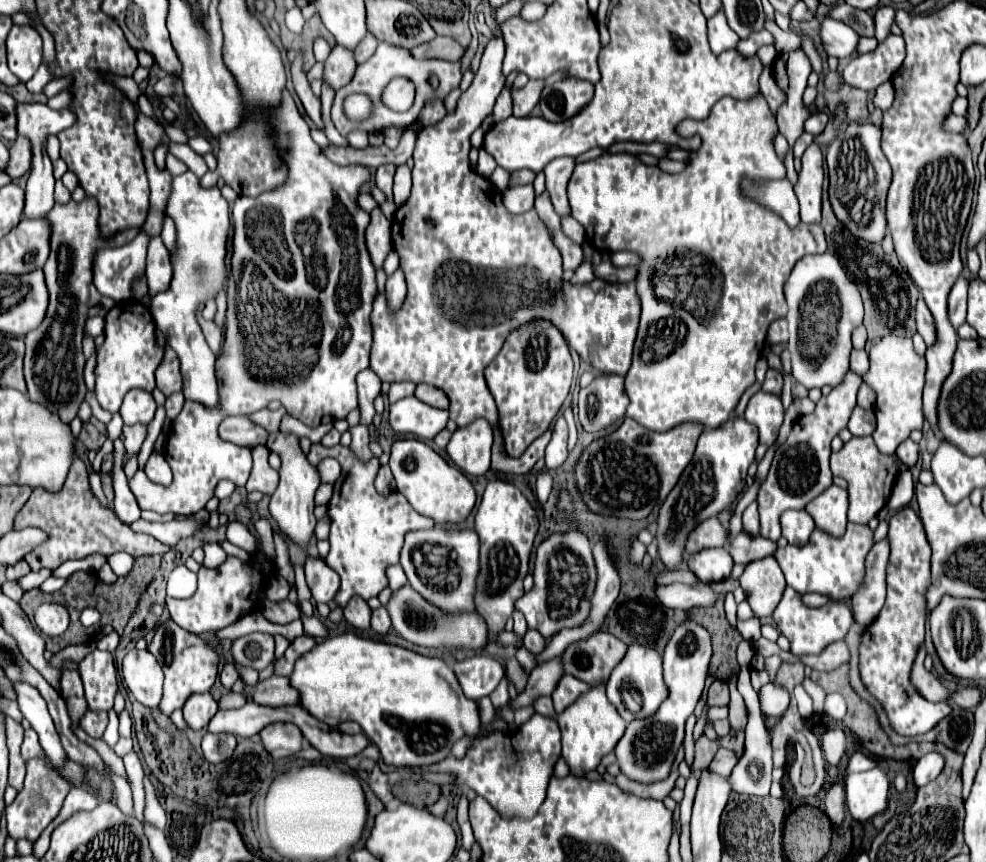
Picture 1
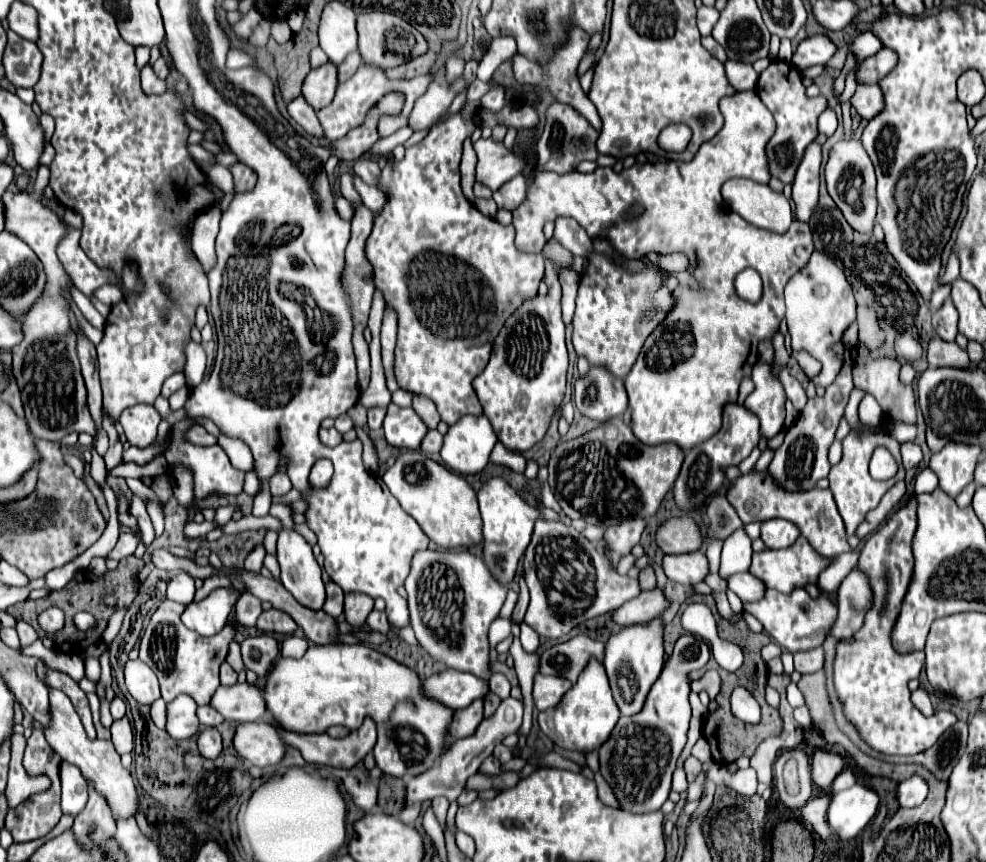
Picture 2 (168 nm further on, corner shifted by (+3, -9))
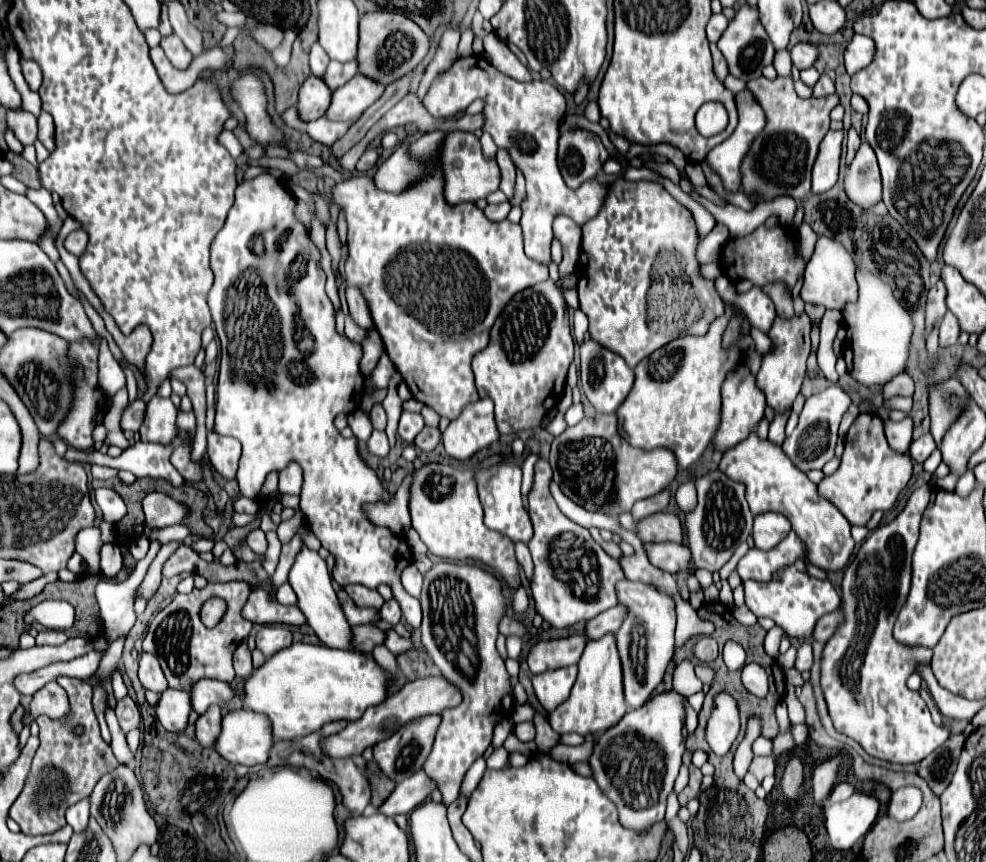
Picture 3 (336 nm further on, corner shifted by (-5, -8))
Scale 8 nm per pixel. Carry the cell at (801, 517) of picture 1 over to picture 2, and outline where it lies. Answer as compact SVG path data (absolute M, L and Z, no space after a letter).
M768 519L768 521L762 521L760 539L770 549L790 547L798 537L800 537L800 531L790 521L784 521L784 519Z

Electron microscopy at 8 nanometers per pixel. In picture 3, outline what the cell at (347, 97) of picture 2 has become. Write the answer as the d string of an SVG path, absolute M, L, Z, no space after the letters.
M358 72L350 82L332 92L332 104L326 110L326 118L336 122L358 122L364 110L370 108L382 92L384 84Z

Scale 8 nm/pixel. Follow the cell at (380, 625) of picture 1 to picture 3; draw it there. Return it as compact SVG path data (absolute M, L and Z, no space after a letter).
M394 598L388 600L388 602L384 602L384 606L380 608L380 618L384 622L388 622L390 626L396 626L400 622L402 614L400 614L400 606L398 606L398 602L394 602Z

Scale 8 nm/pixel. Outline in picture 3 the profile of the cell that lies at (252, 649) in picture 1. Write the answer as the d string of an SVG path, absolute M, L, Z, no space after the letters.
M268 626L262 628L256 634L256 648L266 656L272 658L276 652L288 648L292 644L292 634L286 628L278 628L278 626Z

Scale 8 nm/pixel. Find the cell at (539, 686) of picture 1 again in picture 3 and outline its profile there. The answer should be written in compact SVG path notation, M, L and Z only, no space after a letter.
M424 770L418 774L412 774L404 782L400 782L390 798L380 806L380 812L386 816L396 816L396 814L410 814L416 810L434 790L438 788L436 780L432 780Z

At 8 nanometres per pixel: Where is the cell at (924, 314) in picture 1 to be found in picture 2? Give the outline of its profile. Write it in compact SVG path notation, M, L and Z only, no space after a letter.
M934 337L928 345L928 363L930 367L954 367L954 369L970 367L968 353L960 349L956 343L946 343L940 337Z

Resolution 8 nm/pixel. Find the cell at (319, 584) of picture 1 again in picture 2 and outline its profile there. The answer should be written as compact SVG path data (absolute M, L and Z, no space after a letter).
M326 583L326 603L324 603L324 611L332 617L340 617L344 611L344 593L336 583Z

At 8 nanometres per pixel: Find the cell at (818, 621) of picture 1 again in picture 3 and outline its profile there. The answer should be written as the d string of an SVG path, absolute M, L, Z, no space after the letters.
M794 566L790 570L782 572L782 578L778 582L754 582L746 580L746 606L760 618L772 618L786 636L798 638L798 640L812 640L816 622L836 610L840 604L840 596L836 594L834 586L828 580L816 580L808 574L798 572Z

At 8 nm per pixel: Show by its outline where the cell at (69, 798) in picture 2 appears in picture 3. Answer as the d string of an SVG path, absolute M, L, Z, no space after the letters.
M82 798L80 802L72 804L72 806L66 810L66 822L74 828L74 832L86 828L88 816L90 816L90 798Z

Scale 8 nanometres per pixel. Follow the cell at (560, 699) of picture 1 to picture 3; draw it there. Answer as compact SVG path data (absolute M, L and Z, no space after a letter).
M566 666L532 678L534 692L546 712L552 712L558 704L562 704L570 696L570 690L576 682L576 674L578 674L576 666Z

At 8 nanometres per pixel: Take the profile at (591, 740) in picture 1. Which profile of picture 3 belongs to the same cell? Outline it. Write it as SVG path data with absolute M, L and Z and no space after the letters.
M606 634L600 640L590 640L578 662L578 668L578 680L570 692L570 698L550 712L548 722L558 734L604 734L608 728L616 726L618 720L622 720L622 716L628 712L622 694L622 666L618 662L614 634Z

